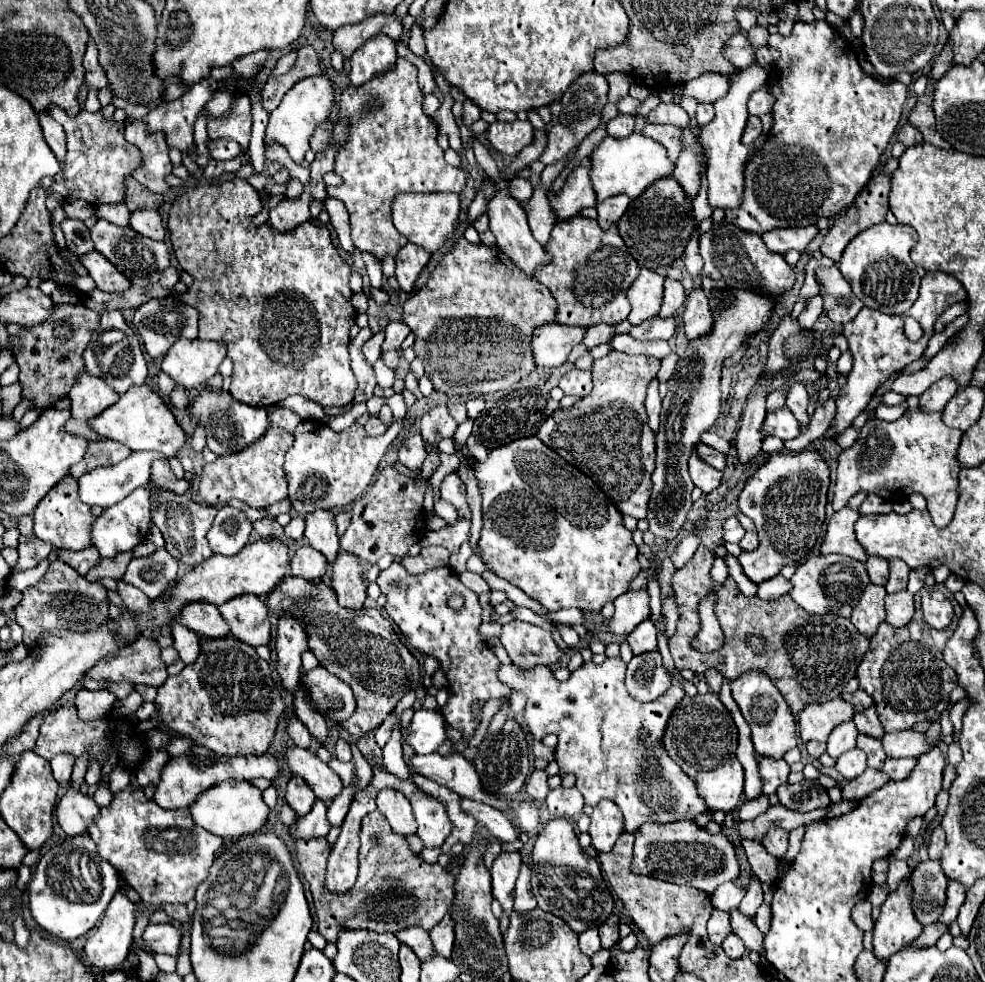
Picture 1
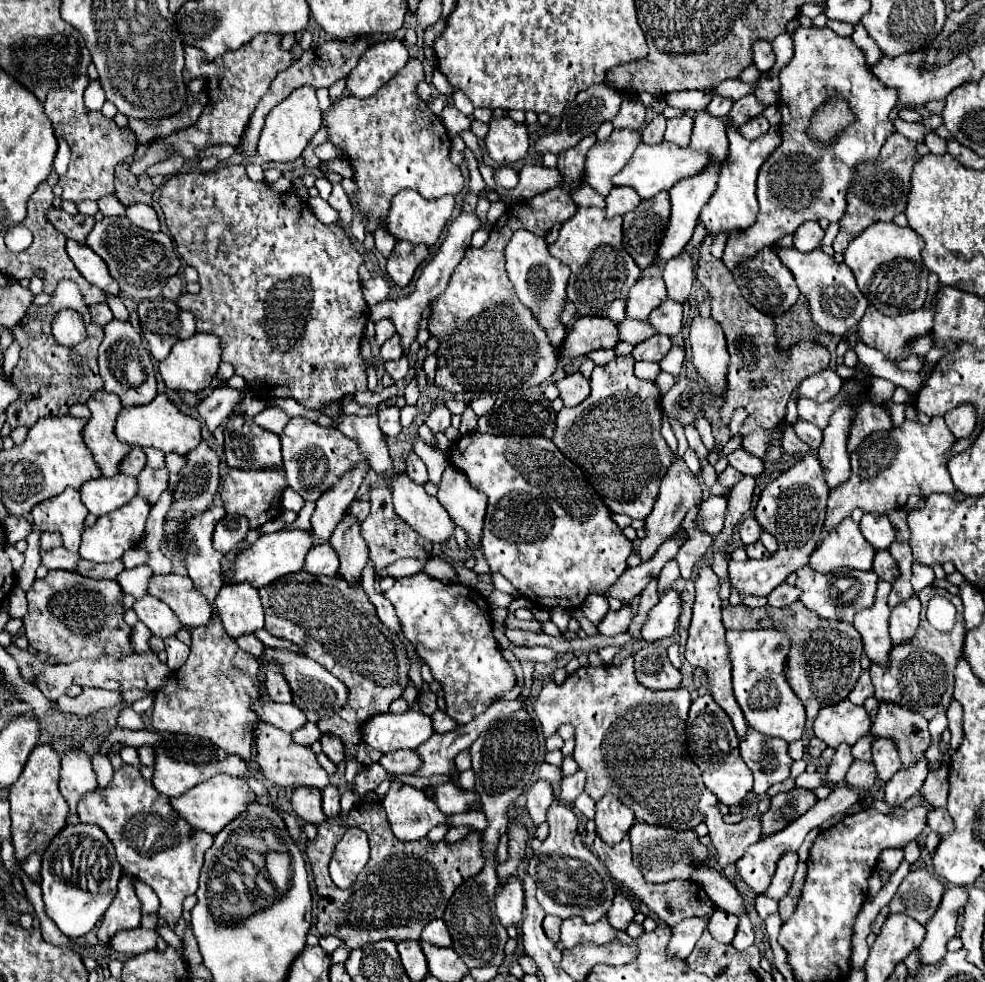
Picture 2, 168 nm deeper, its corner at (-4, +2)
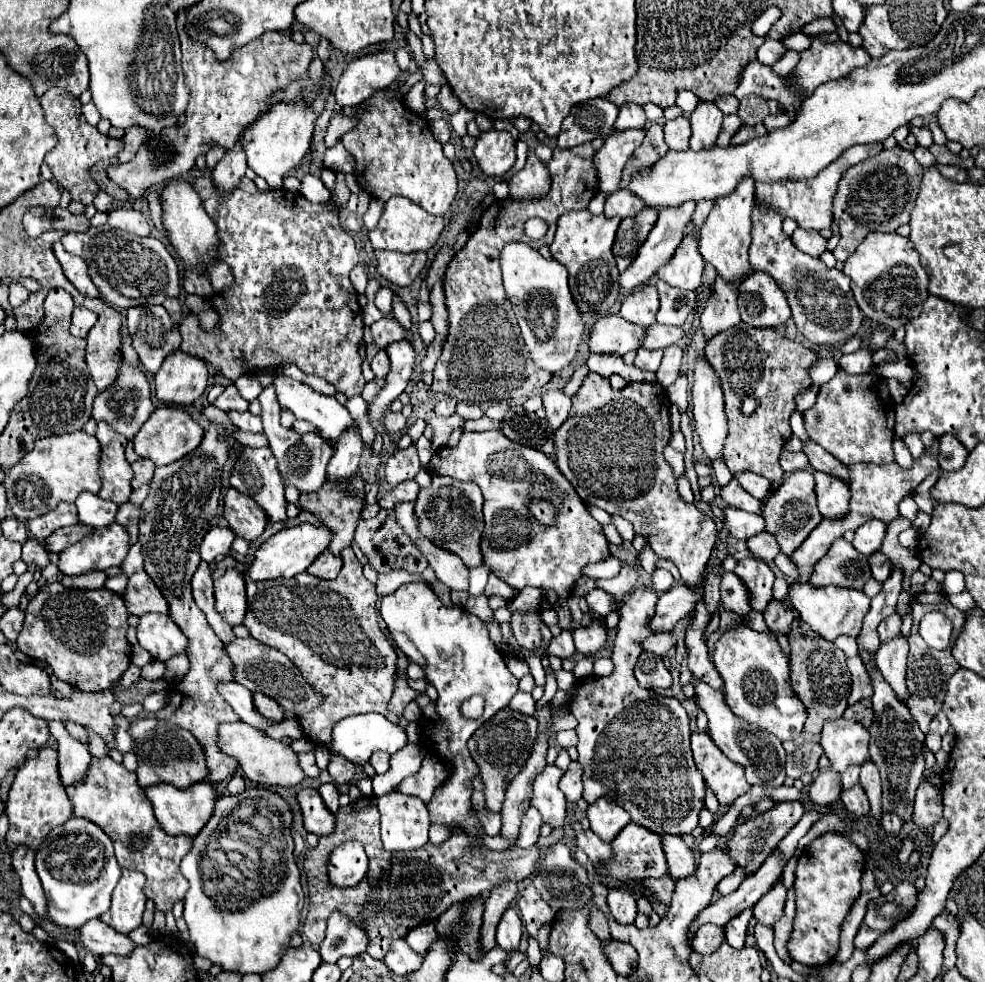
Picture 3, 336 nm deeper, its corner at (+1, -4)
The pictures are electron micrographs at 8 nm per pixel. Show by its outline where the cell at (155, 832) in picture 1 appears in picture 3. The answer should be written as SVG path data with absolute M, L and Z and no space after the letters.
M93 757L85 783L67 787L67 795L73 803L73 815L89 819L111 837L119 867L143 873L147 877L143 889L145 895L155 901L157 911L169 913L173 905L185 897L189 887L179 871L179 863L185 853L189 853L193 839L187 835L167 835L153 815L151 801L137 785L137 775L127 771L121 763L115 763L111 757Z

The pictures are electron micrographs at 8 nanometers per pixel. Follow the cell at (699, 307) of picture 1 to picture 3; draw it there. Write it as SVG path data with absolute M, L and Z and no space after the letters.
M697 357L695 367L693 367L693 389L691 389L691 401L693 401L693 419L695 419L695 431L701 439L701 447L705 455L713 461L721 457L723 449L723 439L727 435L727 419L723 411L723 389L717 371L713 365L707 363L707 357Z

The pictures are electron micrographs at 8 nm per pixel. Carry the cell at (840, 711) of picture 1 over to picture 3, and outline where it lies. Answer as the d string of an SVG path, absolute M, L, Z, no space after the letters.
M833 719L823 725L821 747L831 761L831 769L843 773L847 765L861 765L869 759L869 731L853 719Z

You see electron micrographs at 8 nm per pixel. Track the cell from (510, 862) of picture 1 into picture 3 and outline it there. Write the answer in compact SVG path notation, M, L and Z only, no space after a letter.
M509 907L499 925L497 925L497 943L507 951L511 953L513 949L519 947L519 941L521 941L521 935L523 935L523 925L521 925L521 919L517 915L517 911L513 907Z

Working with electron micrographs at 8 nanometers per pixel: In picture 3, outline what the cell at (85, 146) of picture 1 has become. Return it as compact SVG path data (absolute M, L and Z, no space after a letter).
M63 89L45 91L45 95L41 97L41 107L43 107L45 119L57 133L57 145L53 151L49 151L45 155L45 163L51 167L53 177L57 179L61 189L71 193L73 201L81 201L83 205L93 205L93 199L97 197L101 187L97 183L93 183L91 167L101 159L117 157L123 147L123 141L103 135L97 131L97 127L91 127L85 121L85 117L81 115L79 99L73 97L69 91L63 91Z

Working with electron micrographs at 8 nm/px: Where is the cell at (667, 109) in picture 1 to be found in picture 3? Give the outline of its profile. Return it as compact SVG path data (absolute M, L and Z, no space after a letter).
M653 123L647 131L645 131L645 139L643 143L635 149L635 153L631 155L631 159L625 165L623 177L621 177L621 187L625 187L625 183L629 183L631 173L641 169L641 167L649 167L653 165L657 159L661 159L661 155L667 153L667 145L663 141L663 129L659 123Z

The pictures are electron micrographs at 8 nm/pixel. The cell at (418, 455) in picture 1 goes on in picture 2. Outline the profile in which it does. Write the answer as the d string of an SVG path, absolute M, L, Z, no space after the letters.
M412 451L406 459L406 475L418 483L418 485L424 485L428 481L428 473L426 473L426 465L422 463L422 459Z

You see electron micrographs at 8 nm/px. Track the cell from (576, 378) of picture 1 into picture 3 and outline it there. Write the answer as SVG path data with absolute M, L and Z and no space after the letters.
M551 389L543 393L543 407L547 411L547 421L551 429L557 429L569 415L571 397L565 395L561 389Z

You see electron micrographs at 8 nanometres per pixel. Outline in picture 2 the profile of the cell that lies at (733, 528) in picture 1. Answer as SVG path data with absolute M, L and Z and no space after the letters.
M748 517L748 519L742 521L742 525L740 525L740 539L742 539L746 545L758 541L760 535L762 535L762 527L758 525L758 521L756 521L754 517Z

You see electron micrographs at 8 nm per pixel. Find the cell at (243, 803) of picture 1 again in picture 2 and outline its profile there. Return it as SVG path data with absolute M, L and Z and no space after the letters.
M218 775L202 785L196 785L194 789L188 789L182 793L182 797L170 799L170 805L182 819L186 819L194 829L206 831L210 835L216 835L222 827L226 827L232 819L236 819L240 813L246 811L246 805L250 801L256 801L256 795L248 789L248 783L244 779L234 779L230 775Z

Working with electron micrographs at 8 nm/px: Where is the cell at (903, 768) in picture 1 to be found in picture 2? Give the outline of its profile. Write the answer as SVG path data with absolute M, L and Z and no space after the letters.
M920 759L914 767L908 771L898 771L888 783L886 783L886 803L892 807L900 807L906 799L910 799L924 783L928 775L928 761Z

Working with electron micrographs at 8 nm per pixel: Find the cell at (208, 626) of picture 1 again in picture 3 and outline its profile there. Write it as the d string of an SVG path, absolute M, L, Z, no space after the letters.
M137 571L129 577L129 587L123 595L129 613L145 615L145 613L169 613L169 603L161 589L153 583L153 579L145 571Z

